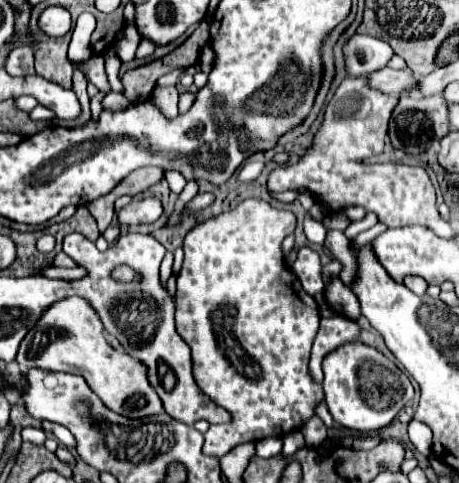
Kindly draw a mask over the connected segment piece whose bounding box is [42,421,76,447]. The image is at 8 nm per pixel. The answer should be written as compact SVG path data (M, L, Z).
M42 421L42 429L44 429L44 431L52 431L62 445L66 445L66 447L76 447L76 441L74 441L72 433L70 433L64 425L58 425L58 423L52 423L52 421Z

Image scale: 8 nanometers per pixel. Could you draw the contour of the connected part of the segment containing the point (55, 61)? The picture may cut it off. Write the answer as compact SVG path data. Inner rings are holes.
M36 23L32 27L32 33L40 37L40 45L34 47L36 73L52 83L62 85L64 89L72 89L72 65L66 59L68 35L60 39L50 39L46 33L40 33Z

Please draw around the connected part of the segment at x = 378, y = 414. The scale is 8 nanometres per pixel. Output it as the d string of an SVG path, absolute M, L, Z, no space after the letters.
M348 343L328 353L322 361L324 401L334 421L356 431L376 431L386 427L398 411L414 397L412 383L388 357L364 343Z

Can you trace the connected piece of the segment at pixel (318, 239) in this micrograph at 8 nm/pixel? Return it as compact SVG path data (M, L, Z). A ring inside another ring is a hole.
M306 213L306 217L304 217L304 233L306 233L306 237L308 237L308 241L312 241L312 243L324 243L324 237L326 237L326 229L324 229L324 225L320 223L320 221L316 221L310 213Z

